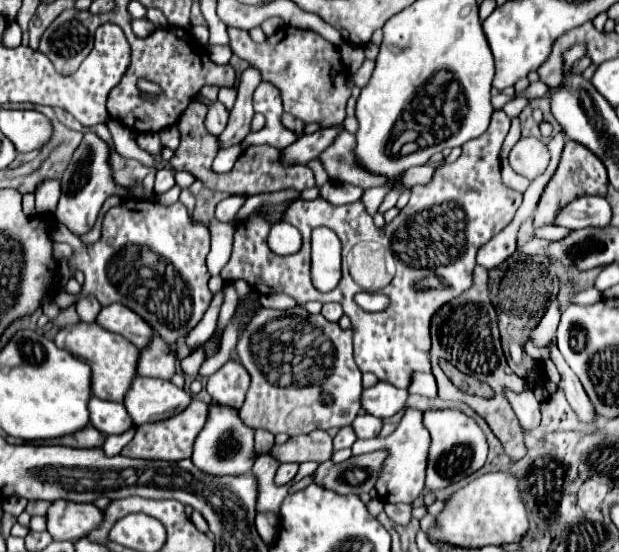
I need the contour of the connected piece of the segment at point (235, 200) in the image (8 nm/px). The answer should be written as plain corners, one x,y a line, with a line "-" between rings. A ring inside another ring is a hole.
232,194
232,196
224,198
224,200
220,200
220,202
216,204
214,216
216,216
220,222
230,222
230,220
238,214
238,210
244,206
246,198
248,198
246,194

